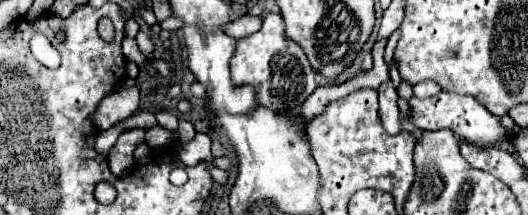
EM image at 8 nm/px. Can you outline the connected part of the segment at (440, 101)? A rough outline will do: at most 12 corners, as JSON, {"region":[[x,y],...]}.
{"region":[[472,96],[410,98],[418,130],[452,130],[476,146],[506,142],[498,118]]}

